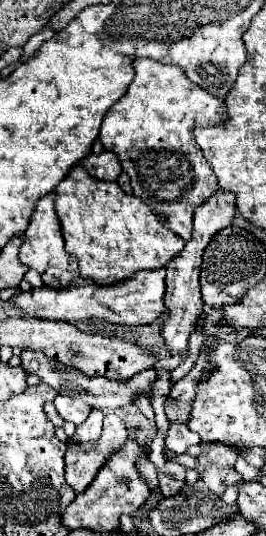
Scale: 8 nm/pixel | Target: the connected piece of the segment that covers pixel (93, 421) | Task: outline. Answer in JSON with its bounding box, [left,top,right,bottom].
[71,409,104,442]

